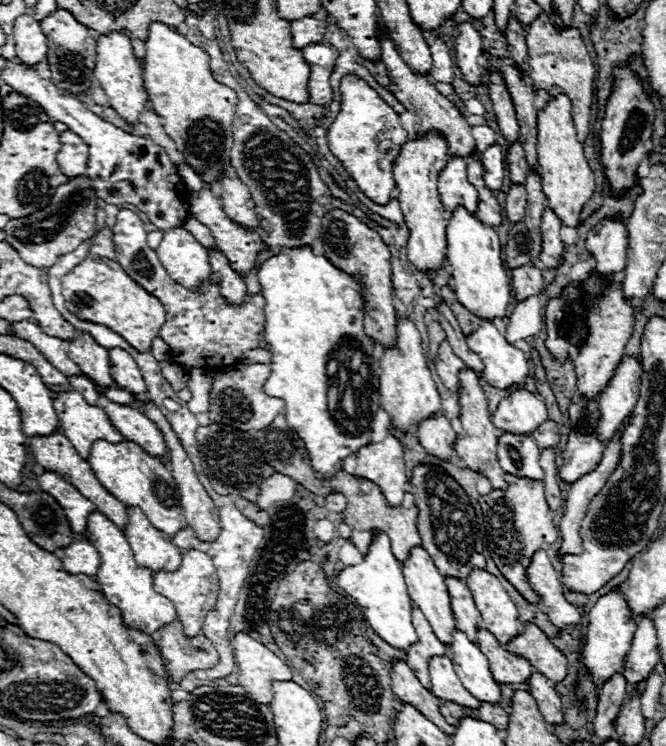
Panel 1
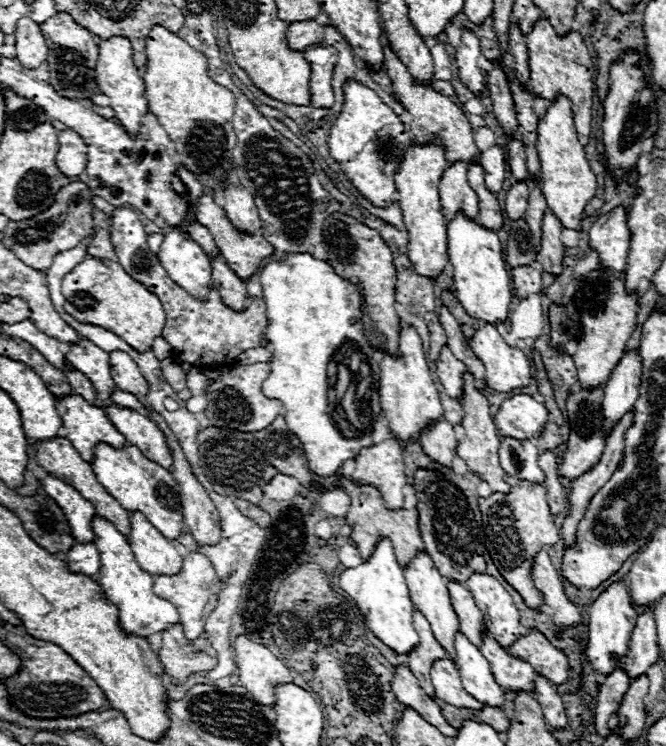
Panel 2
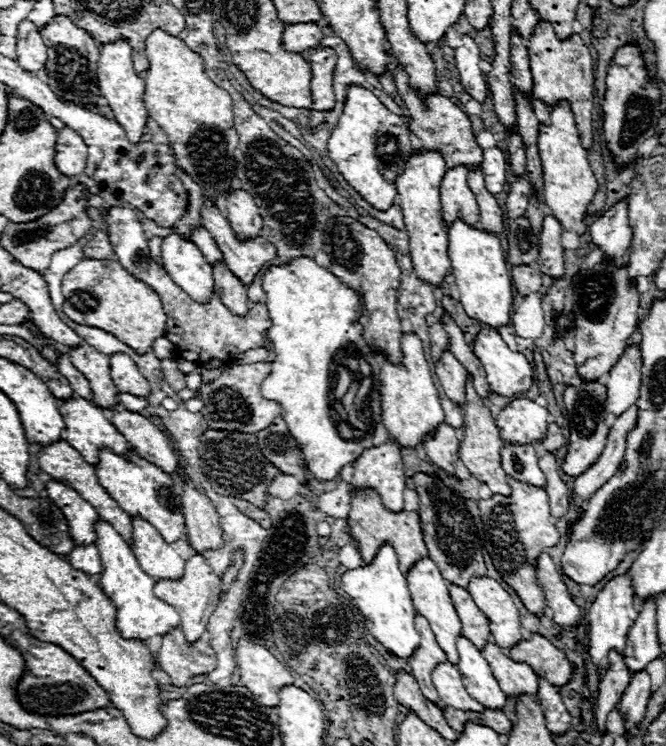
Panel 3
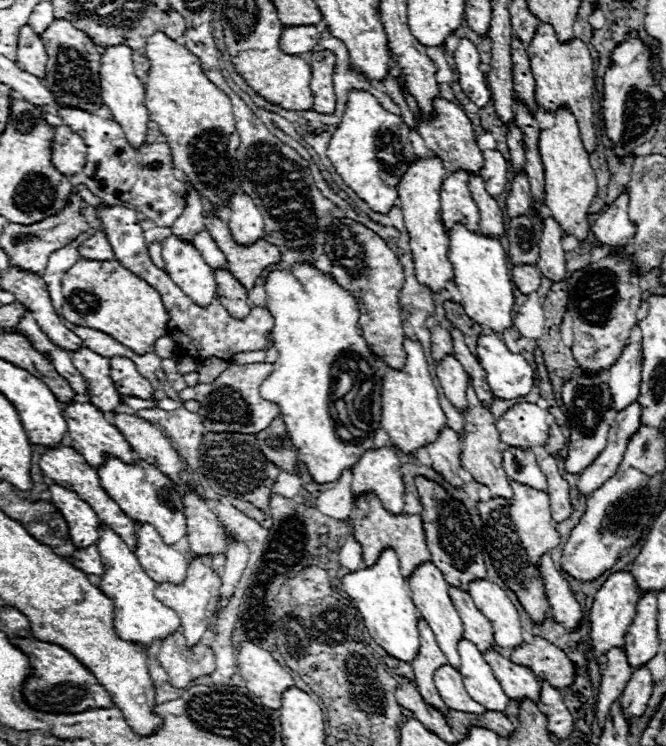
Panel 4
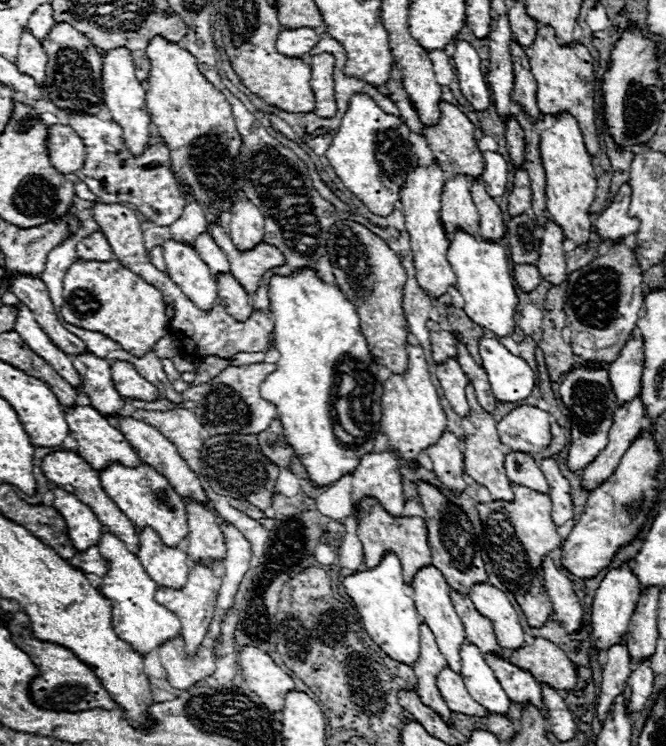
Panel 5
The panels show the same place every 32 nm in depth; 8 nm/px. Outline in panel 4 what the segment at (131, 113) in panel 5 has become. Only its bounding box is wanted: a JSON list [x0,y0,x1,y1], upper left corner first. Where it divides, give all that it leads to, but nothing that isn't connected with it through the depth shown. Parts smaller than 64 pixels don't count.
[100,44,148,148]

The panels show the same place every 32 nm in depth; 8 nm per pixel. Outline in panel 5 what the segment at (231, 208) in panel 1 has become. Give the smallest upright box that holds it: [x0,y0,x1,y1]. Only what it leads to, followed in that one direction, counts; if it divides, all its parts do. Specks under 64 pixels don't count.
[230,200,264,248]

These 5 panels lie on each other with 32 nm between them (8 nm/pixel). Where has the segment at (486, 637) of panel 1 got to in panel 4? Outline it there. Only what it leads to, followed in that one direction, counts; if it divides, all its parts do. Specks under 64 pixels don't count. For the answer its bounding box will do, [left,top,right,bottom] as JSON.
[484,648,540,704]

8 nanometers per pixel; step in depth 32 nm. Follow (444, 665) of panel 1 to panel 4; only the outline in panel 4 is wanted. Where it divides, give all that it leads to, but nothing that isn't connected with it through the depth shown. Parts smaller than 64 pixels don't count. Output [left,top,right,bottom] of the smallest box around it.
[434,664,486,714]

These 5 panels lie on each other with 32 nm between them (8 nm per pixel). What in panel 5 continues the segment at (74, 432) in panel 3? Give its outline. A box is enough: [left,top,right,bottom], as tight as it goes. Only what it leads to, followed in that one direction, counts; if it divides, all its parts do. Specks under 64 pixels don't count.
[66,406,142,472]

